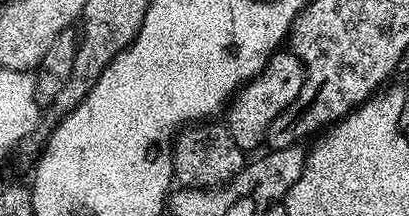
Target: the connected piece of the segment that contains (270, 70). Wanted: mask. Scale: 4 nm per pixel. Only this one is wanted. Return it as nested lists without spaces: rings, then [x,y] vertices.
[[[290,52],[276,53],[267,67],[246,83],[226,107],[225,125],[237,145],[245,152],[251,152],[254,146],[262,147],[267,137],[267,129],[273,124],[273,120],[277,120],[277,116],[281,116],[281,112],[290,108],[293,100],[297,100],[302,87],[303,63],[298,56]]]

